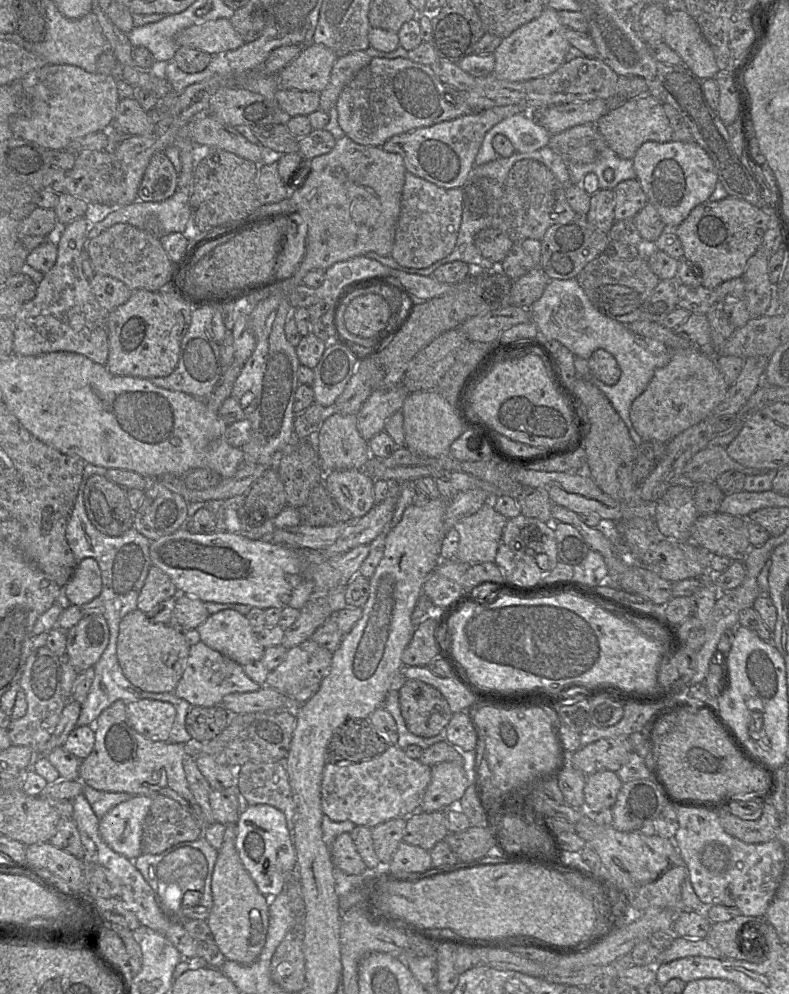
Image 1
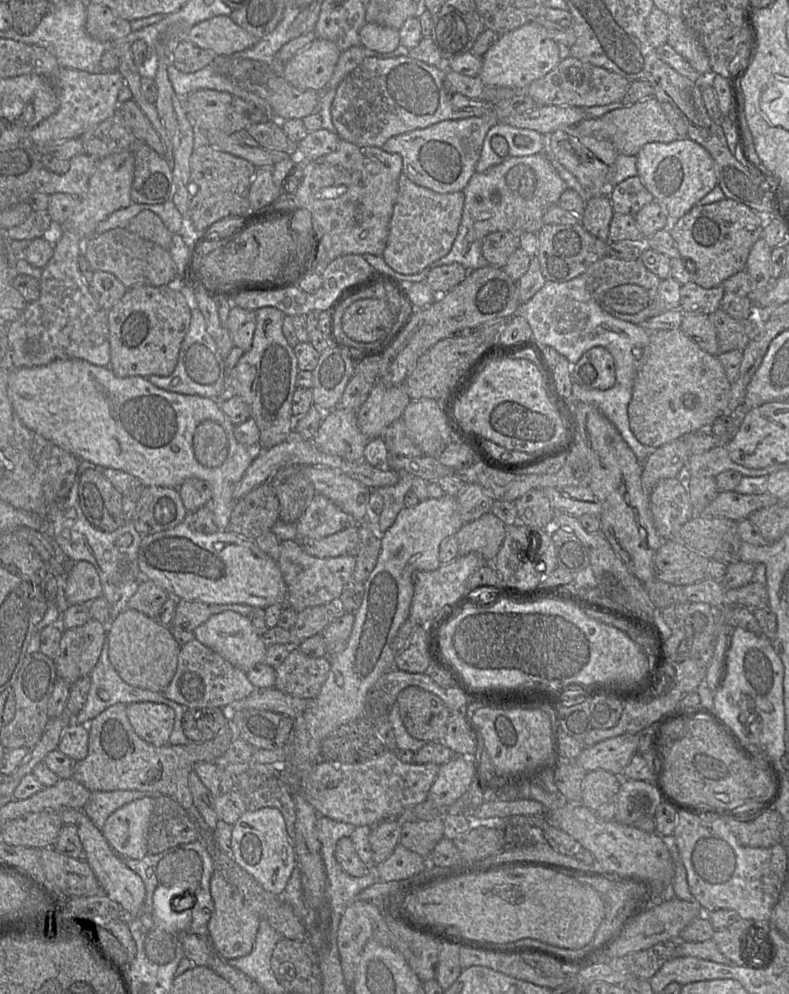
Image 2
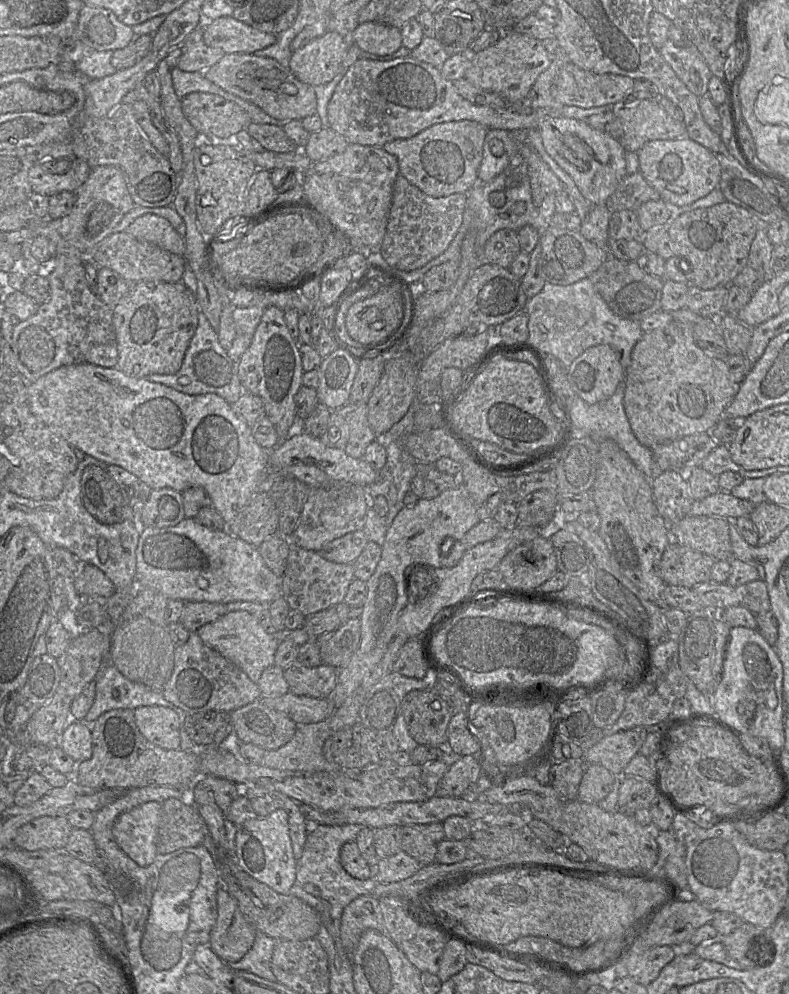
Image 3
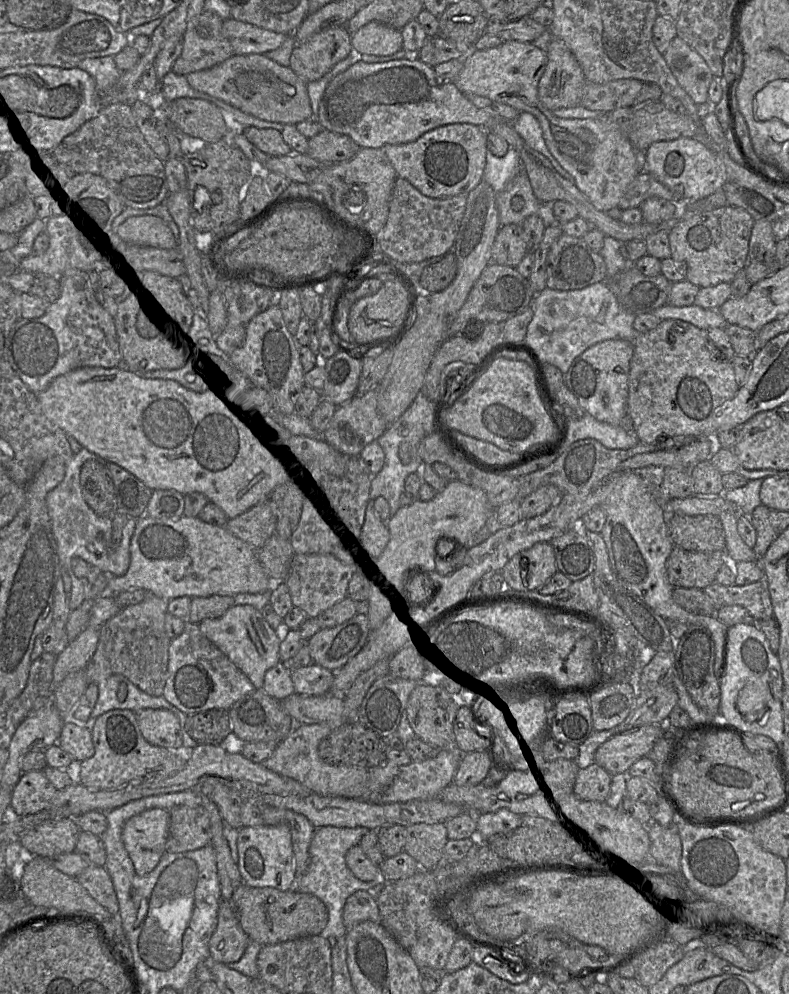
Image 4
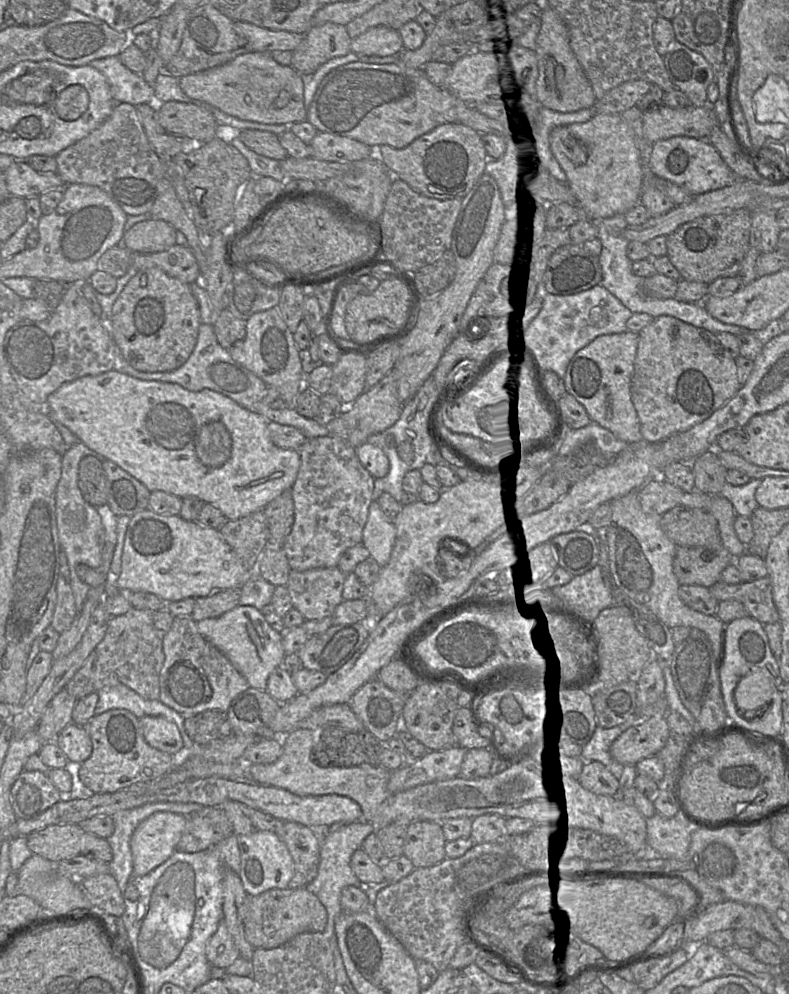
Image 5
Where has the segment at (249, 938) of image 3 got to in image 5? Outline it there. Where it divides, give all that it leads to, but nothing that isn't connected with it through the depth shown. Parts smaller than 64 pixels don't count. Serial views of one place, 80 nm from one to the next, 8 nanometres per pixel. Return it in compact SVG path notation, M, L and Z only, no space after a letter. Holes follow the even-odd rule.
M223 918L216 931L208 939L205 954L211 966L223 969L230 966L240 956Z

